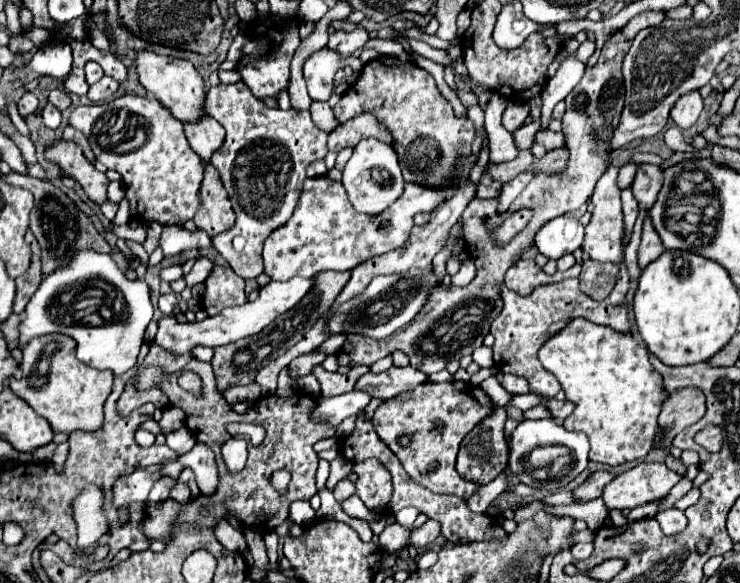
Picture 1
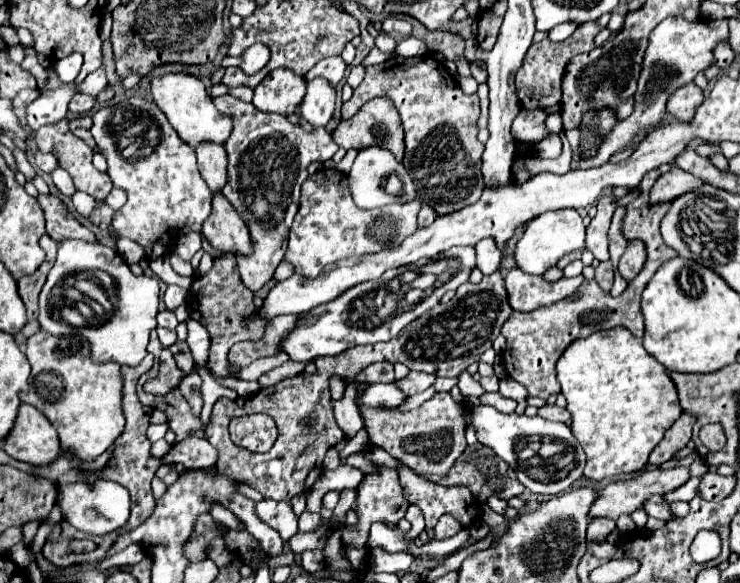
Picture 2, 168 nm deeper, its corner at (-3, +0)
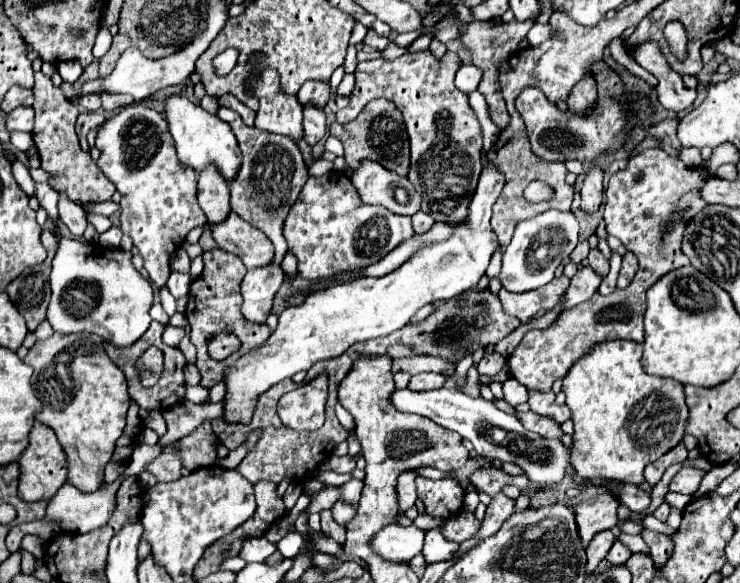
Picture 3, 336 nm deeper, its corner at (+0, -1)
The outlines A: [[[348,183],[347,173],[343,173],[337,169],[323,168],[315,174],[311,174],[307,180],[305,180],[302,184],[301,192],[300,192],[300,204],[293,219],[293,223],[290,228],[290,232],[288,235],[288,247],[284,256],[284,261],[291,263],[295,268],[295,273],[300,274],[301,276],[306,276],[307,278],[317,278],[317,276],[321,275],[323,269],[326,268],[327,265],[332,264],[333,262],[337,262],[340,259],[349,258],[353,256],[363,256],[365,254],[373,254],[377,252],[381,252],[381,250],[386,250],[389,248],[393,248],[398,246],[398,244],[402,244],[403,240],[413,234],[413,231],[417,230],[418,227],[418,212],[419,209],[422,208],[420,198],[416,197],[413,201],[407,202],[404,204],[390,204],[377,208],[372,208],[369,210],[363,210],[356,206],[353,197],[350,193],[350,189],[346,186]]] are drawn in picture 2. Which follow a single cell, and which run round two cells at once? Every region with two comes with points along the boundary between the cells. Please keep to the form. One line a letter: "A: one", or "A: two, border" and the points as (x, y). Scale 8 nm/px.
A: one

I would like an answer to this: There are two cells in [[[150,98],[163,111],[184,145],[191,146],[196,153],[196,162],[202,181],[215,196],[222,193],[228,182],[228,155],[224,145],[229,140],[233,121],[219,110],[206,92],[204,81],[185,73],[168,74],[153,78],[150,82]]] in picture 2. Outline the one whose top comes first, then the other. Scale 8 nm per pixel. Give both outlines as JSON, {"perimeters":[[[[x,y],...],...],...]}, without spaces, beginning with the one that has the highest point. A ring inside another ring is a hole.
{"perimeters":[[[[175,73],[153,78],[150,83],[151,100],[155,101],[163,111],[184,145],[195,149],[204,144],[225,145],[227,143],[232,134],[233,121],[230,120],[230,116],[217,110],[200,77]]],[[[204,144],[194,150],[202,181],[213,196],[222,193],[228,182],[228,155],[224,145]]]]}

